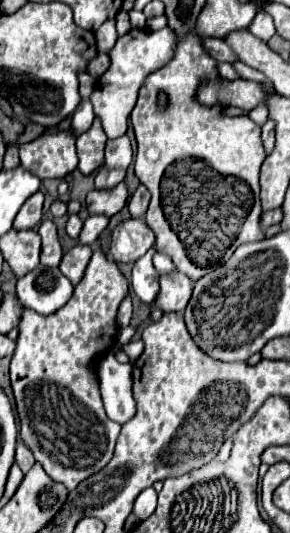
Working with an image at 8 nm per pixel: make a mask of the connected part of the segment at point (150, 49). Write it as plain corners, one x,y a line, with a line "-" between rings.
168,26
162,30
156,30
156,32
152,32
148,28
144,28
144,30
134,28
128,34
118,38
116,46
110,50
112,64
98,78
96,88
90,94
90,102
94,106
94,112
100,116
102,128
108,138
118,138
126,132
128,116
136,104
140,86
144,84
148,74
152,74
154,70
160,70
162,66
166,66
172,60
172,54
176,52
176,44
178,44
178,36

